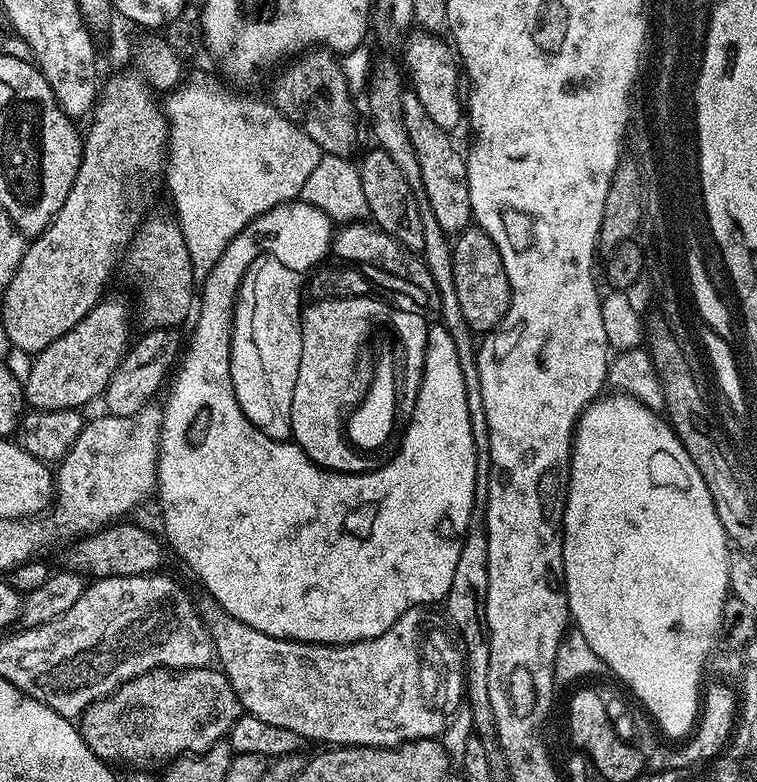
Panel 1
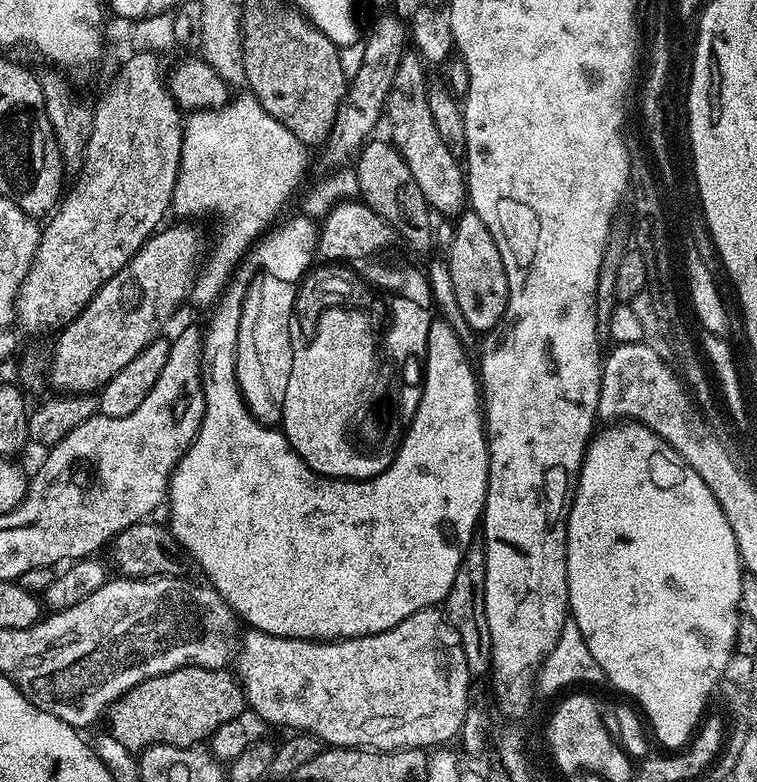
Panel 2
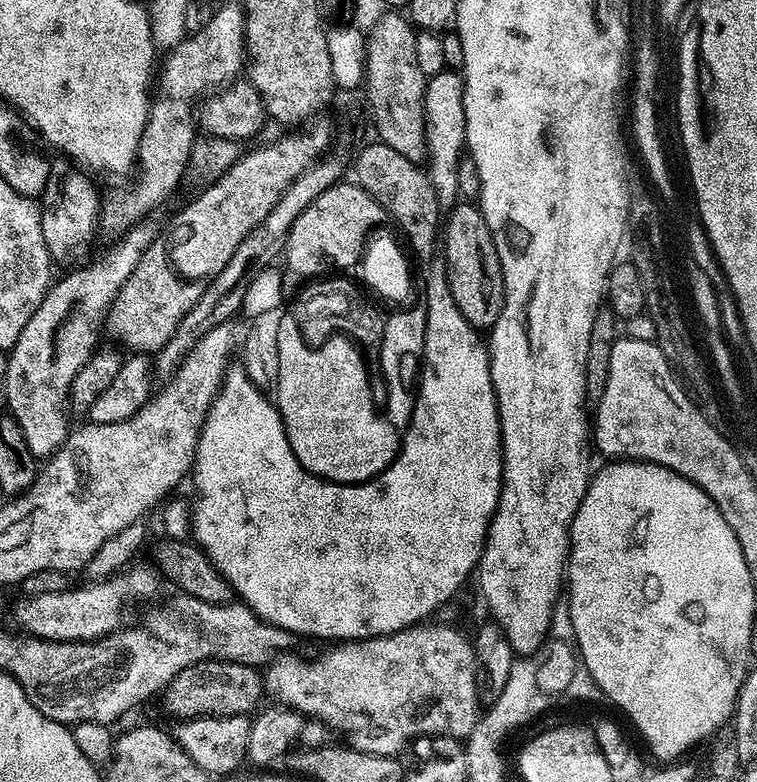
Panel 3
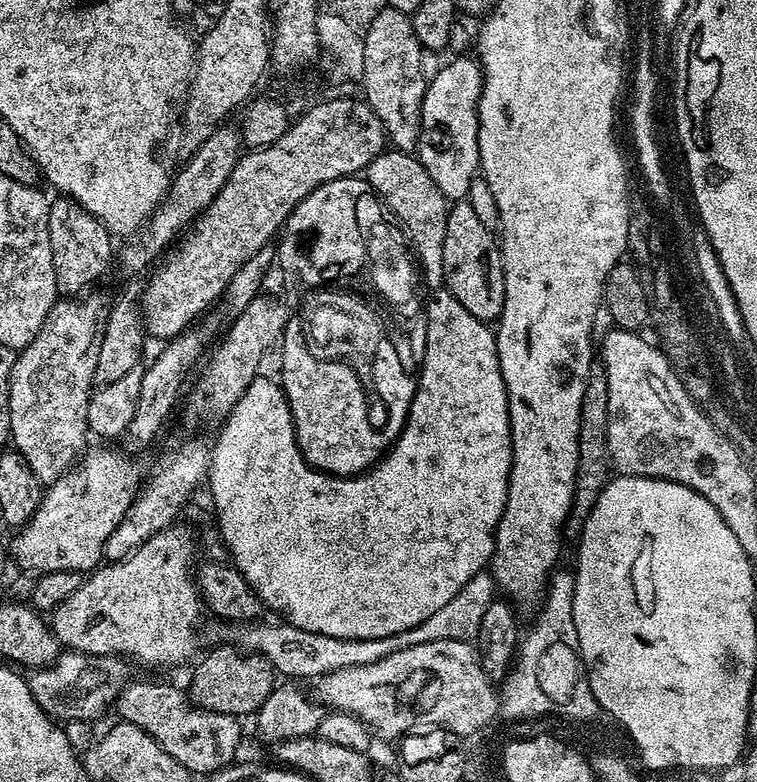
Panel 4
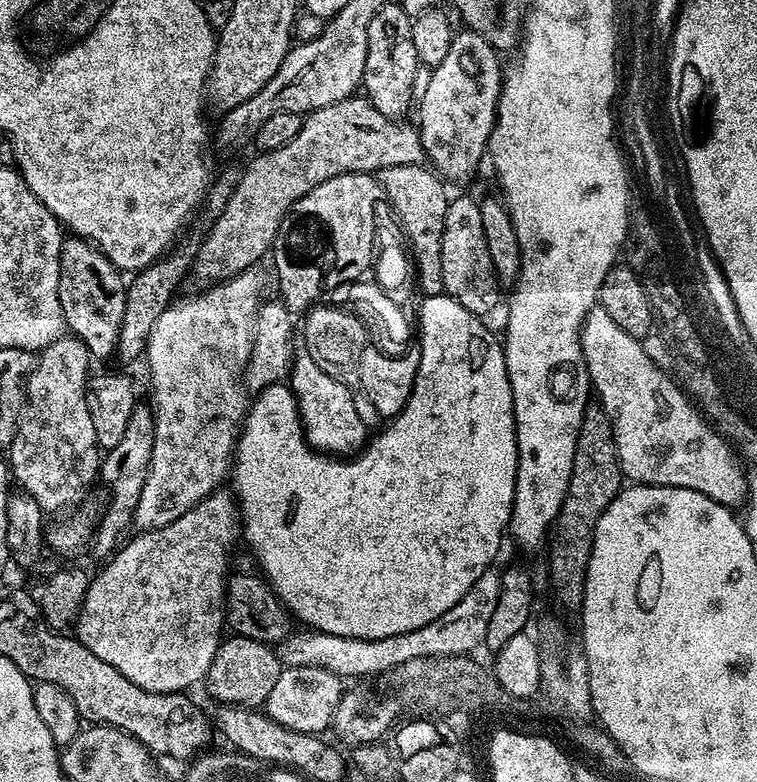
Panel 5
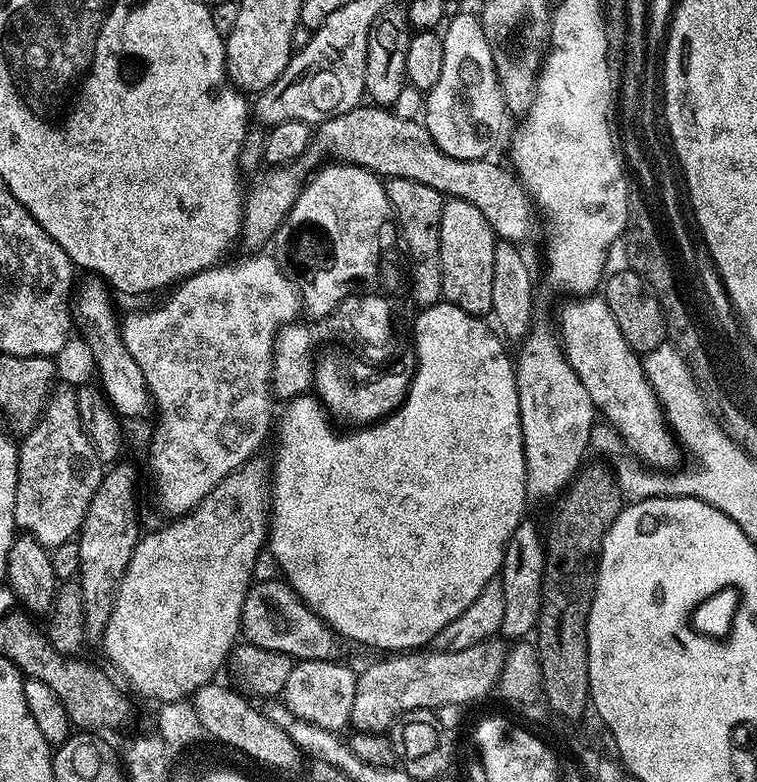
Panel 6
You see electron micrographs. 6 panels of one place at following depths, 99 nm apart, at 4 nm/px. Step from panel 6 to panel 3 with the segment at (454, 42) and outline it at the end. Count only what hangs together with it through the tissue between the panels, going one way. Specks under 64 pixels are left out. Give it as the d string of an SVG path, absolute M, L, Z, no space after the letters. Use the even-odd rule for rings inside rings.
M445 70L427 77L424 86L424 124L427 127L430 149L430 175L441 209L453 207L460 196L458 162L466 150L466 114L464 113L464 78L459 71Z

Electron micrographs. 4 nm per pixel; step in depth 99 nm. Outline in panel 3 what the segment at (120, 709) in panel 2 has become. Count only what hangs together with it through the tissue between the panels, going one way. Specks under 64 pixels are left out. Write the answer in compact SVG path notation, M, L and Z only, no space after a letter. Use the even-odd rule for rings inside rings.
M203 660L178 673L164 689L162 699L170 715L177 716L177 721L187 722L203 716L248 716L261 707L260 695L263 697L265 692L261 673L249 664Z

